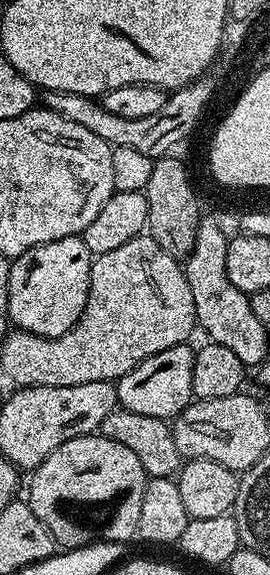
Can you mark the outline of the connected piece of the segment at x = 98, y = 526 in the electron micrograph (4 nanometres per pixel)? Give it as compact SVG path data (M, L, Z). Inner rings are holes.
M87 433L85 437L75 437L66 443L62 443L62 447L58 447L51 453L37 469L31 470L30 477L32 482L28 485L28 494L26 500L30 511L34 511L34 515L38 515L38 519L42 519L42 523L50 531L50 535L56 540L57 546L64 549L80 549L83 545L93 545L96 541L122 541L131 542L131 537L135 538L138 533L138 518L142 516L142 495L146 495L146 487L149 483L149 476L145 473L142 463L138 459L138 455L134 455L134 451L122 447L122 443L114 443L114 439L106 439L96 433Z

